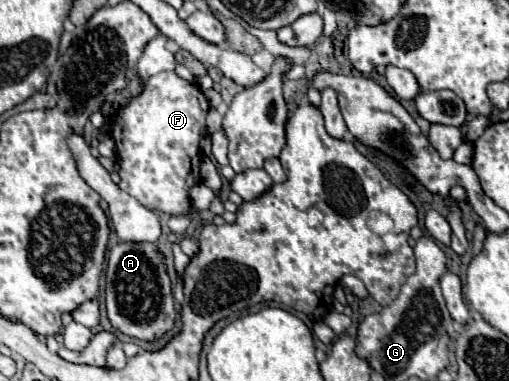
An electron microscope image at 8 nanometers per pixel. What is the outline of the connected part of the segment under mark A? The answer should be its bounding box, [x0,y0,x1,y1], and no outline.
[106,242,176,342]

